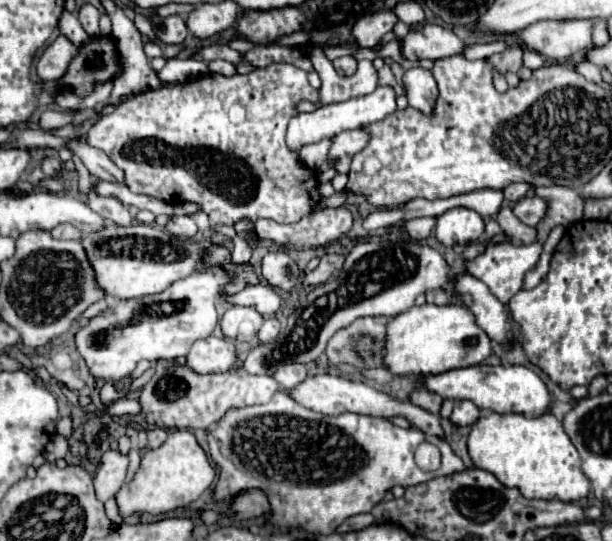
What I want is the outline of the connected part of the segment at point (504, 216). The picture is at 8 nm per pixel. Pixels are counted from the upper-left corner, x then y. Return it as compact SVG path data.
M508 205L498 211L496 221L512 245L530 245L536 239L536 229L528 229L528 225L520 223Z

